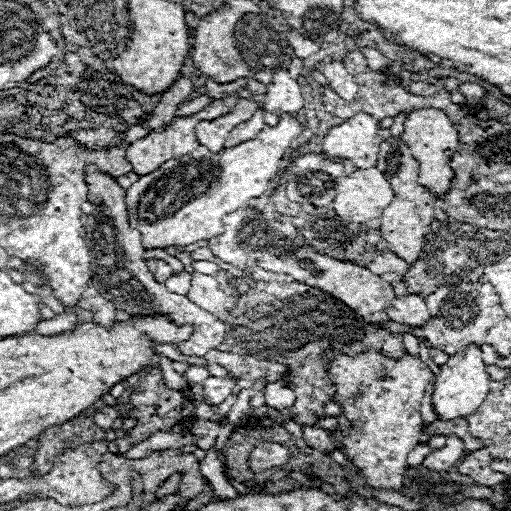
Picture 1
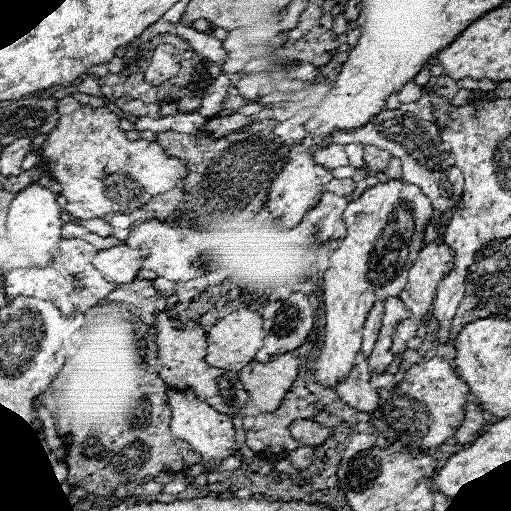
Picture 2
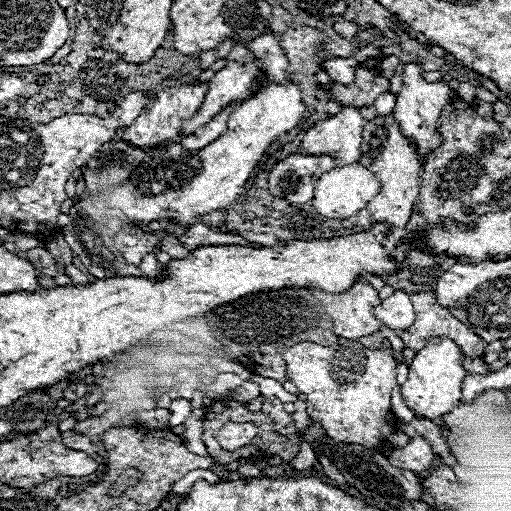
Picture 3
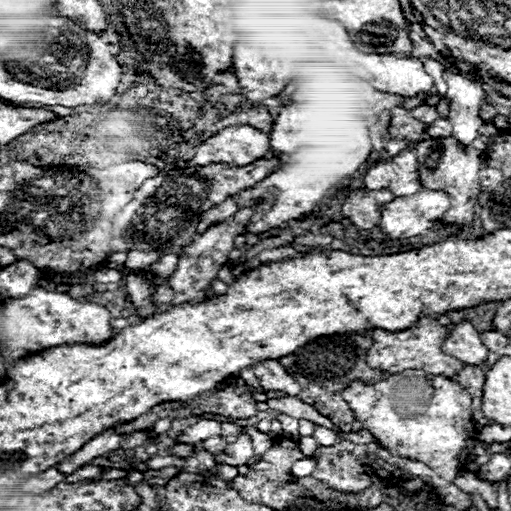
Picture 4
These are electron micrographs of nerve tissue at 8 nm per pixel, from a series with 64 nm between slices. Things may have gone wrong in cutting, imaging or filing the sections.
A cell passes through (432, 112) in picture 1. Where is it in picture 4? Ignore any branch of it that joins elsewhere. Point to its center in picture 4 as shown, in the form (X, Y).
(465, 98)

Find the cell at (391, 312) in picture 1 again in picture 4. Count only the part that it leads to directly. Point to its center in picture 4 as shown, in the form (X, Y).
(464, 342)

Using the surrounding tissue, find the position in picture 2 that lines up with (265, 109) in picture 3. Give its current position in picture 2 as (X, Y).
(340, 360)

